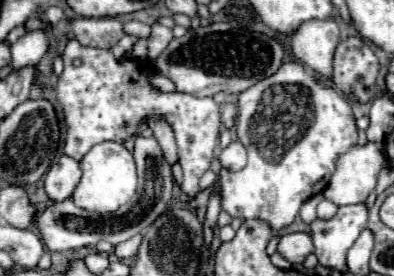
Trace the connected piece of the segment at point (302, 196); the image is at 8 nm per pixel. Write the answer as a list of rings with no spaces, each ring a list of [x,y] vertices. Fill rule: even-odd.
[[[292,61],[284,63],[272,77],[258,81],[254,87],[246,89],[238,97],[238,119],[236,119],[238,139],[248,151],[248,163],[240,171],[220,169],[218,187],[222,195],[222,209],[232,217],[264,219],[274,231],[288,227],[300,211],[300,205],[322,193],[336,169],[336,159],[356,145],[356,125],[348,99],[340,91],[324,85],[314,75],[310,75],[304,65]]]

